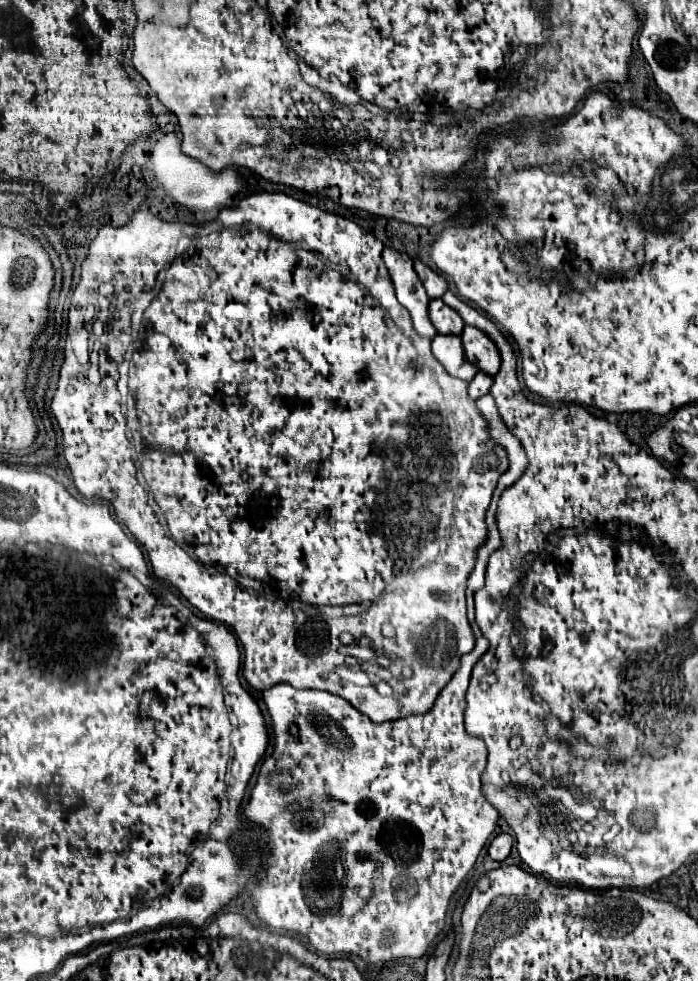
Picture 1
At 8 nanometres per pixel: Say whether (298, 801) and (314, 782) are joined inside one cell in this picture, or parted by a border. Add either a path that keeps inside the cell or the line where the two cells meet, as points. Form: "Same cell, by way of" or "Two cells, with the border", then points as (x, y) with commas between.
Same cell, by way of (307, 790)

